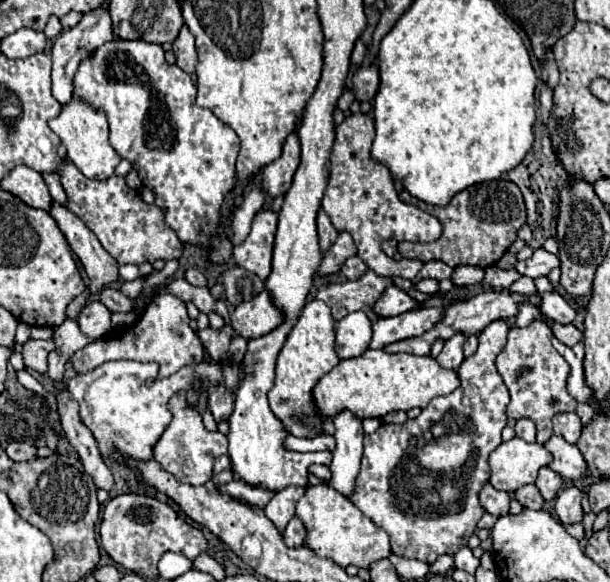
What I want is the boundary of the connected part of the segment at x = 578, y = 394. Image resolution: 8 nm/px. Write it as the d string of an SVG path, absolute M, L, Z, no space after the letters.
M552 337L552 345L558 349L558 353L570 363L572 367L572 373L568 377L568 391L574 395L576 401L590 401L592 399L592 391L590 387L586 387L586 381L584 381L584 369L582 369L582 361L574 355L574 351L570 347L566 347L564 343L560 343L556 337Z

